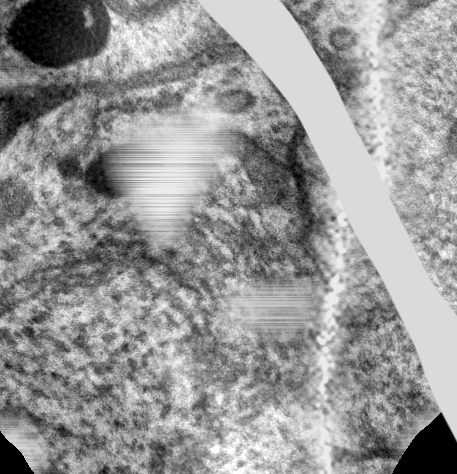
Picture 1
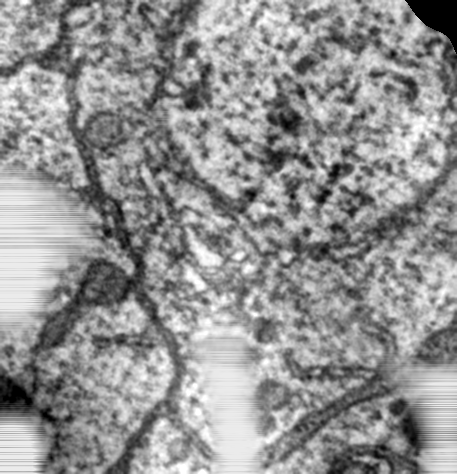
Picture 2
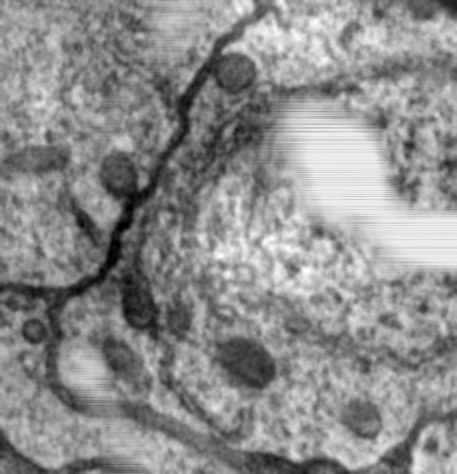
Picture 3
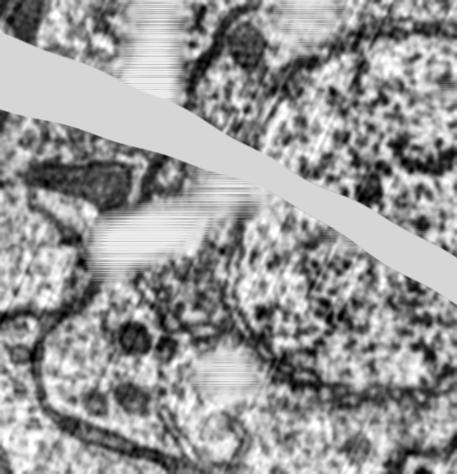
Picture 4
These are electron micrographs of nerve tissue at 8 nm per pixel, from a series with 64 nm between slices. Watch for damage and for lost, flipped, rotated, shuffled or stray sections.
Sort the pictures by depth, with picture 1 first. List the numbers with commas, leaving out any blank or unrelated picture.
1, 3, 2, 4

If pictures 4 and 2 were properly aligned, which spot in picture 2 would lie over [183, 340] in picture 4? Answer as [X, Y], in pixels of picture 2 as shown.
[269, 316]

